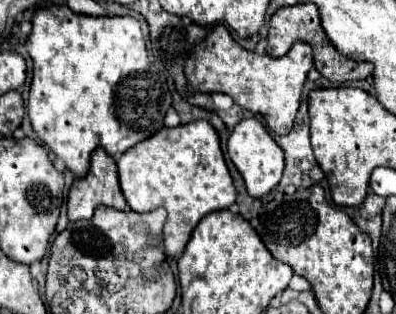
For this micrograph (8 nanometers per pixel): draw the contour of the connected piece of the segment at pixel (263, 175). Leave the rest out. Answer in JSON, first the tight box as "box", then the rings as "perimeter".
{"box":[227,119,283,197],"perimeter":[[[243,119],[231,133],[227,151],[235,167],[245,179],[247,191],[251,197],[263,197],[267,195],[277,183],[281,181],[283,173],[283,149],[273,141],[273,137],[267,133],[267,129],[257,119]]]}

